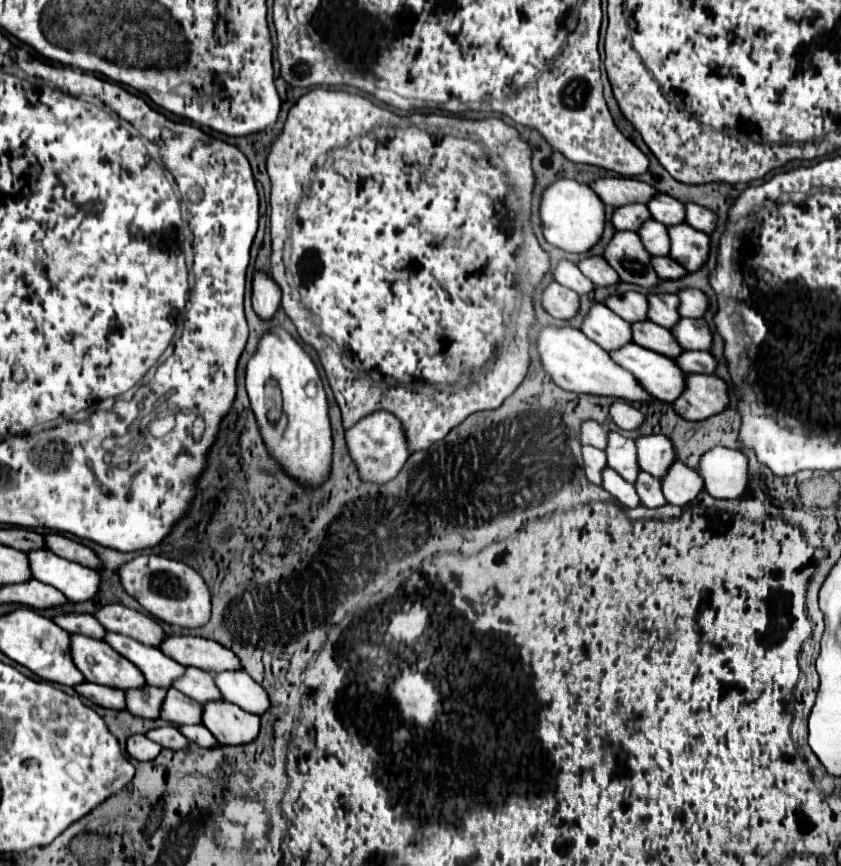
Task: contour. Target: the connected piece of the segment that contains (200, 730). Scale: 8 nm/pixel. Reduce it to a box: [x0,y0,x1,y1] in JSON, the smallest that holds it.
[179,726,217,748]

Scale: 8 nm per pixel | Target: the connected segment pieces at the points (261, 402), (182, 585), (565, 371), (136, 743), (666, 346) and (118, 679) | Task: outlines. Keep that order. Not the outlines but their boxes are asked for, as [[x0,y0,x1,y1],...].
[[247,328,333,486],[119,556,211,628],[537,326,655,406],[127,734,161,762],[631,322,683,358],[71,634,147,690]]

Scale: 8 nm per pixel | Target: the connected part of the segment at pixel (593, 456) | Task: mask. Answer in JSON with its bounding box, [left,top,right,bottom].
[583,446,607,484]

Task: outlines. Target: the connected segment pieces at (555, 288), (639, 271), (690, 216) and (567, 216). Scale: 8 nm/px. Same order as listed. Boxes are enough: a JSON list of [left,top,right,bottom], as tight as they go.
[[543,282,581,320],[605,232,661,290],[685,204,717,234],[541,180,605,254]]

